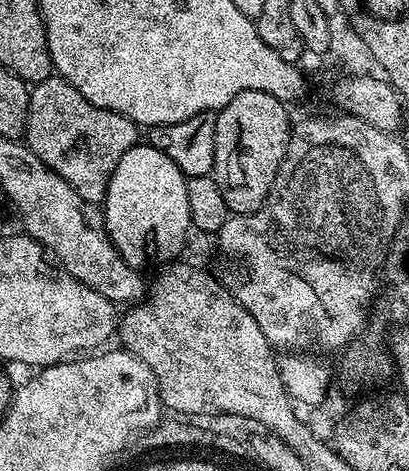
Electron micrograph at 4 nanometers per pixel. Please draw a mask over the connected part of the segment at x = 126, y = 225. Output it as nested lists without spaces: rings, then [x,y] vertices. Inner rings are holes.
[[[148,144],[131,147],[123,156],[123,160],[119,160],[111,176],[111,184],[105,193],[103,213],[105,227],[115,248],[121,253],[123,260],[131,264],[131,268],[145,272],[148,271],[148,266],[160,267],[162,264],[172,263],[180,255],[185,246],[185,238],[191,231],[185,180],[185,173],[175,164],[175,160],[163,156],[163,152],[159,152],[154,146]]]

